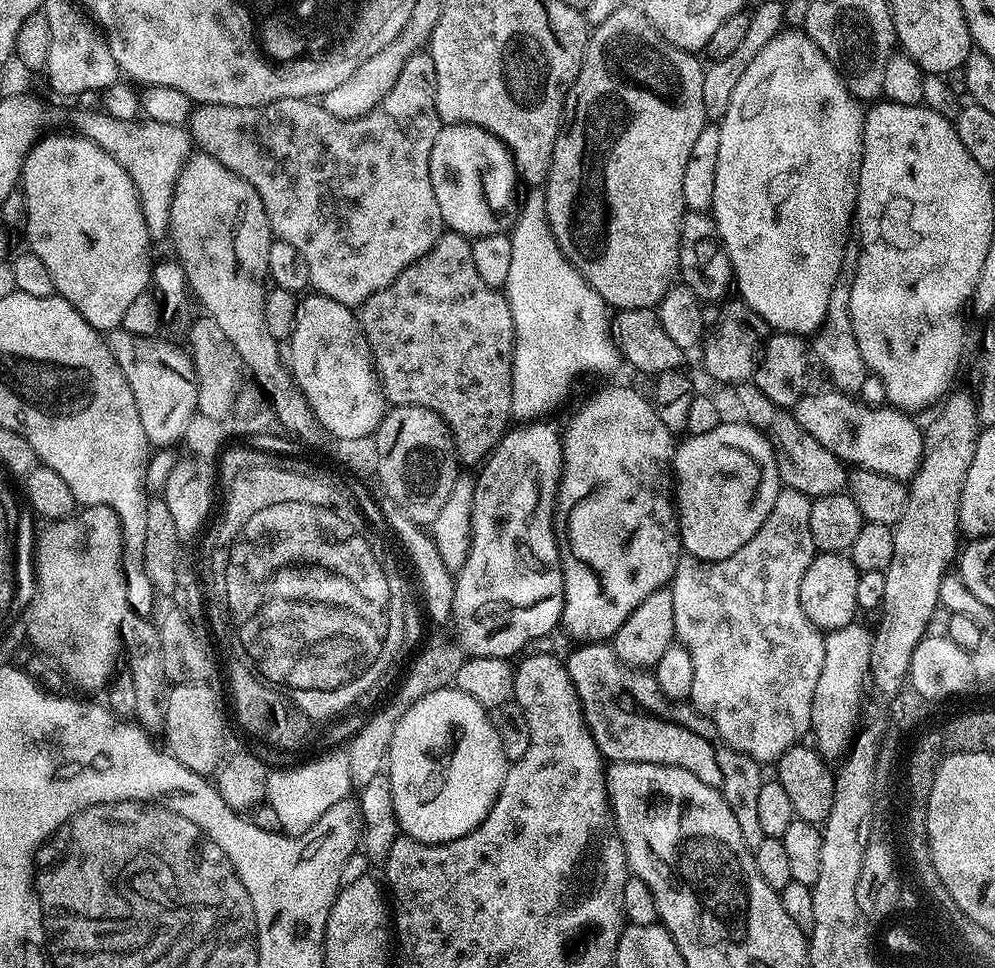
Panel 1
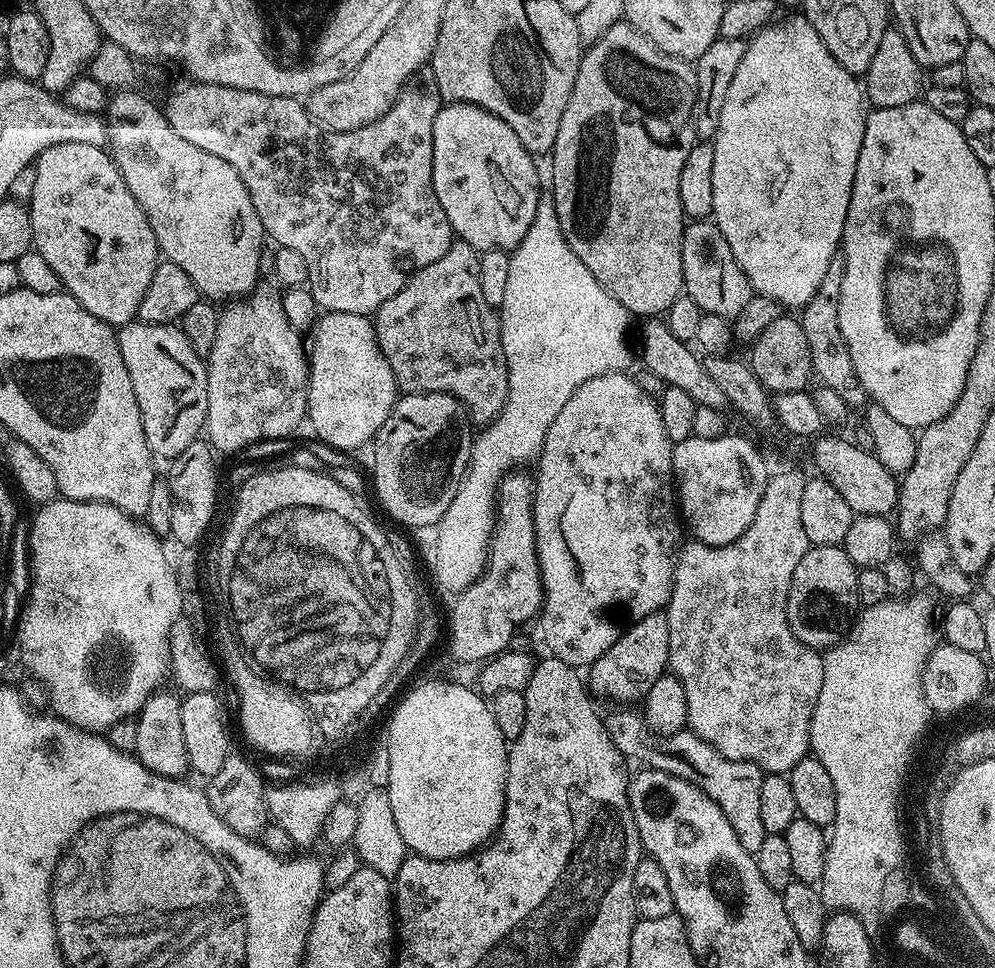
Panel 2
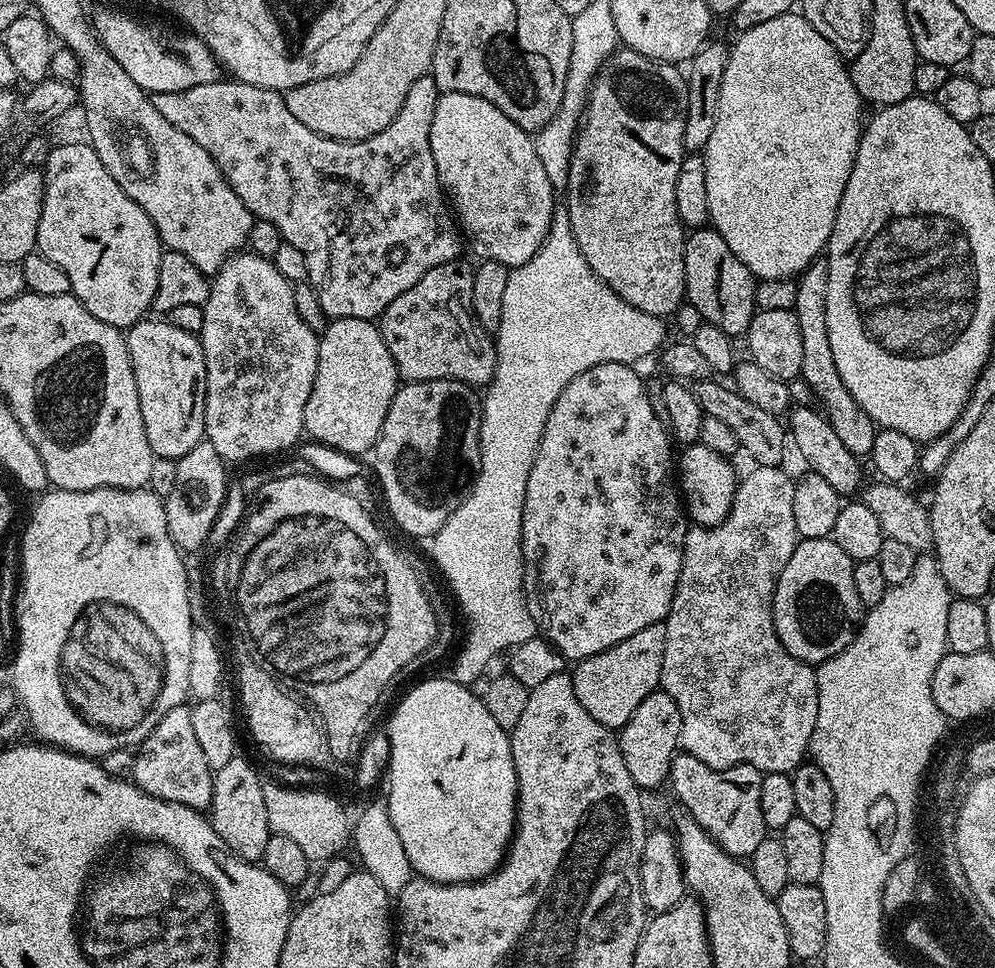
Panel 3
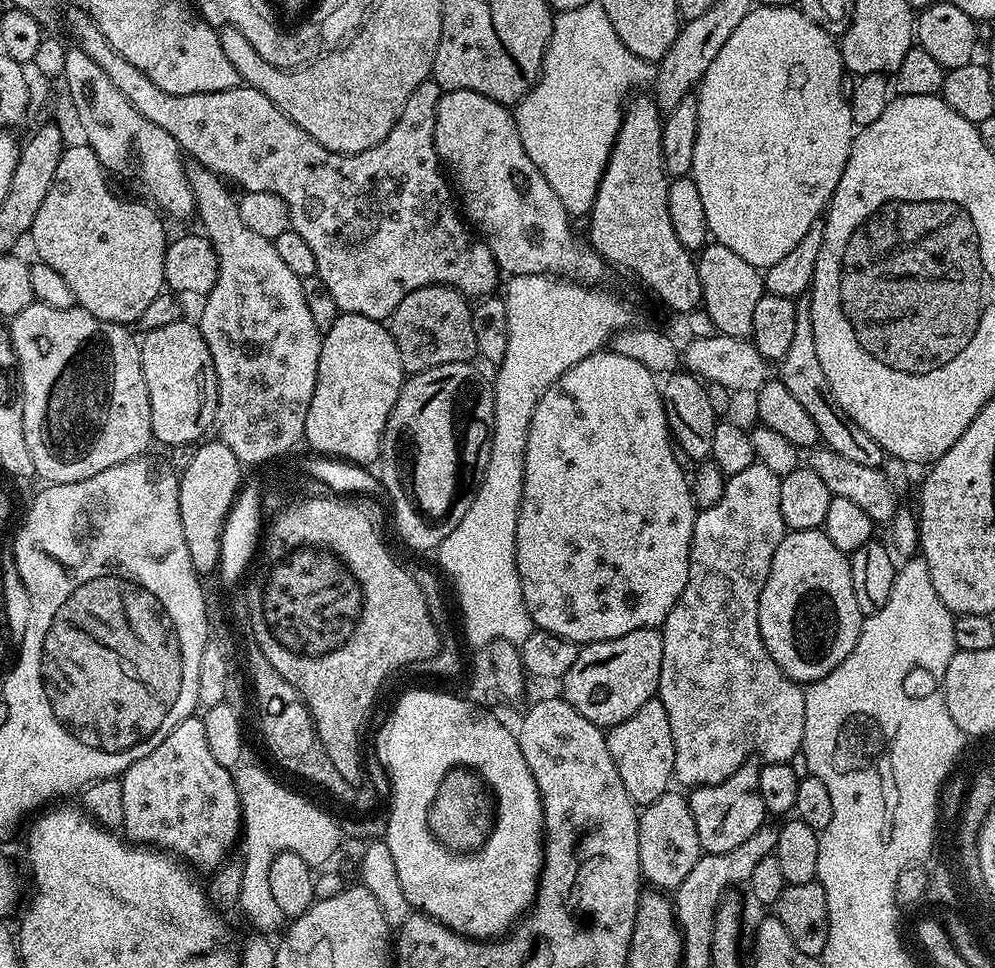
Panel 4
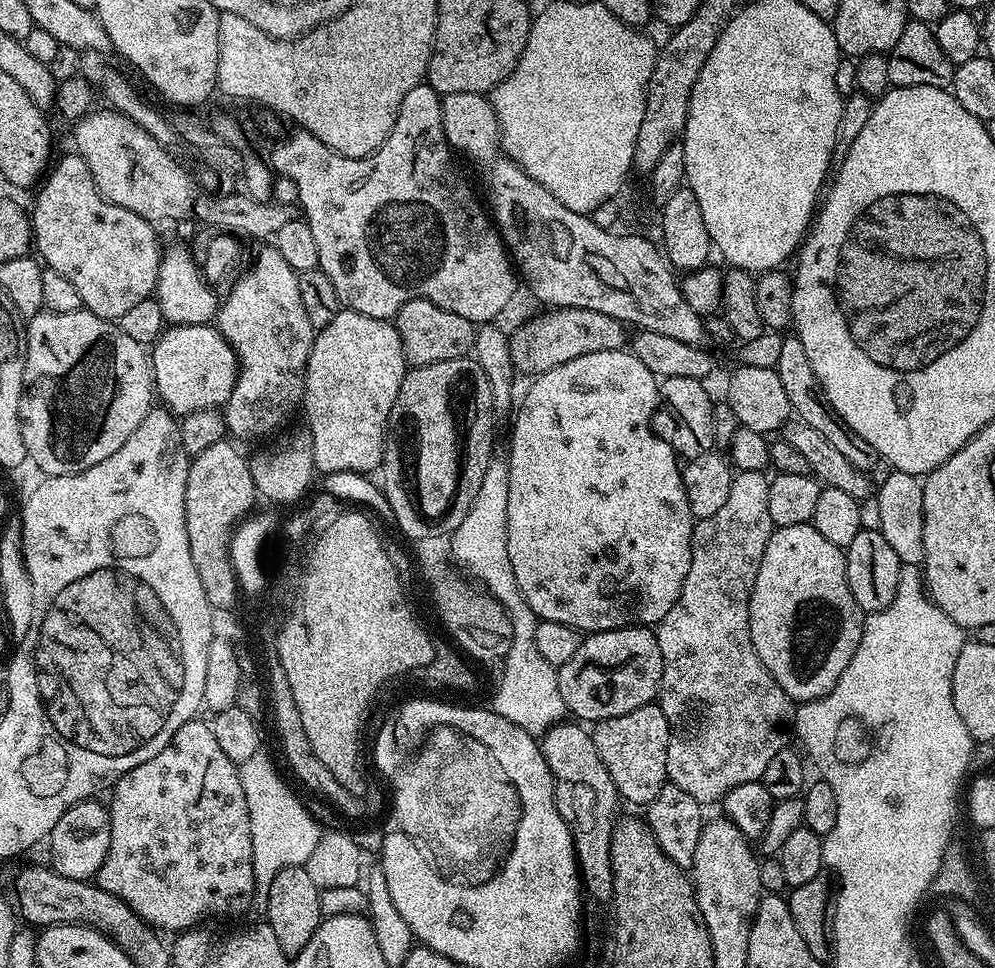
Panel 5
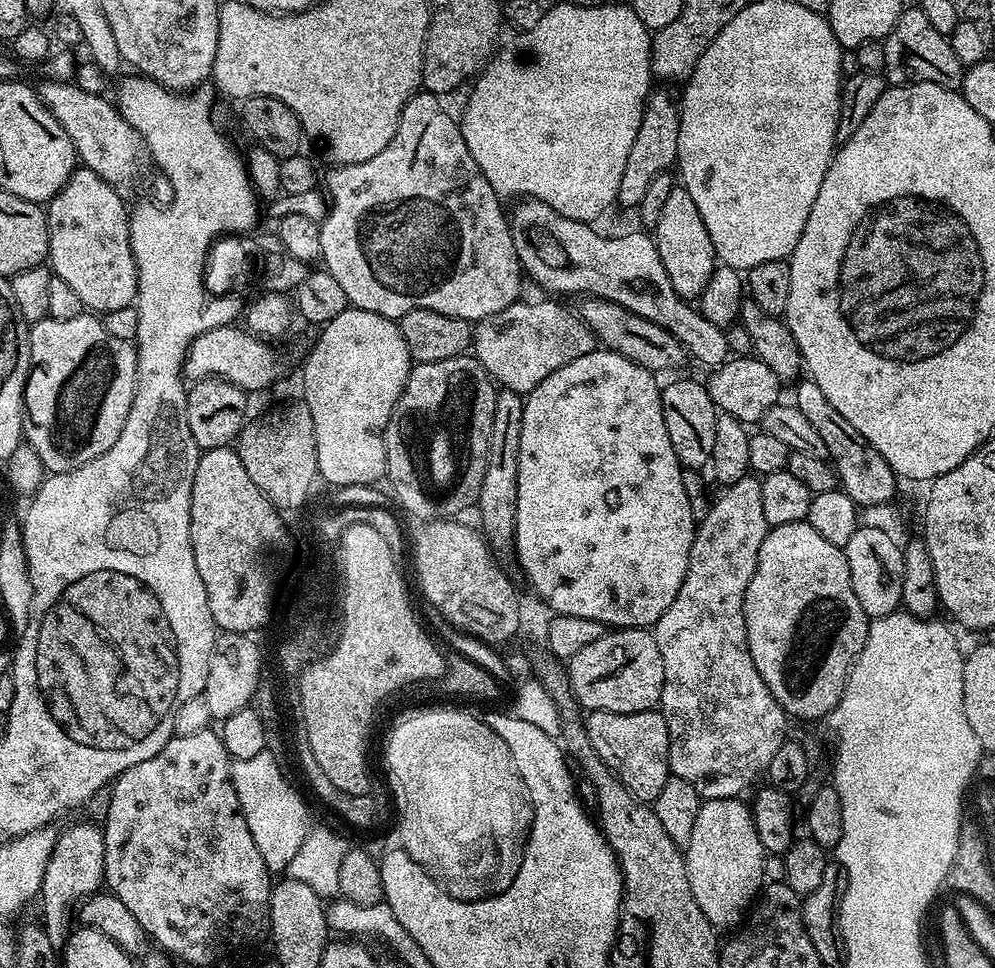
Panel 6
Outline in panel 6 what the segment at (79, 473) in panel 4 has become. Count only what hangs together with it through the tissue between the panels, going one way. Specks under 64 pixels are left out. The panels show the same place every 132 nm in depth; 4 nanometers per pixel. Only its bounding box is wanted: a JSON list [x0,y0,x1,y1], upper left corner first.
[24,314,136,473]

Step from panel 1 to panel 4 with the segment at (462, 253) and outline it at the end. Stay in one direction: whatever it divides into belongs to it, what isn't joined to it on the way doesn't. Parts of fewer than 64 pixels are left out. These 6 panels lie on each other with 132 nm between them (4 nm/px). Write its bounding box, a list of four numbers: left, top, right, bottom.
[390,284,477,373]

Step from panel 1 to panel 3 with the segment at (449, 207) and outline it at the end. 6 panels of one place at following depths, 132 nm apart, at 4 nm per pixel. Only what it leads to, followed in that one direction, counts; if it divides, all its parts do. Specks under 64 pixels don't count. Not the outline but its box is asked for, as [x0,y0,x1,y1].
[430,92,558,270]

